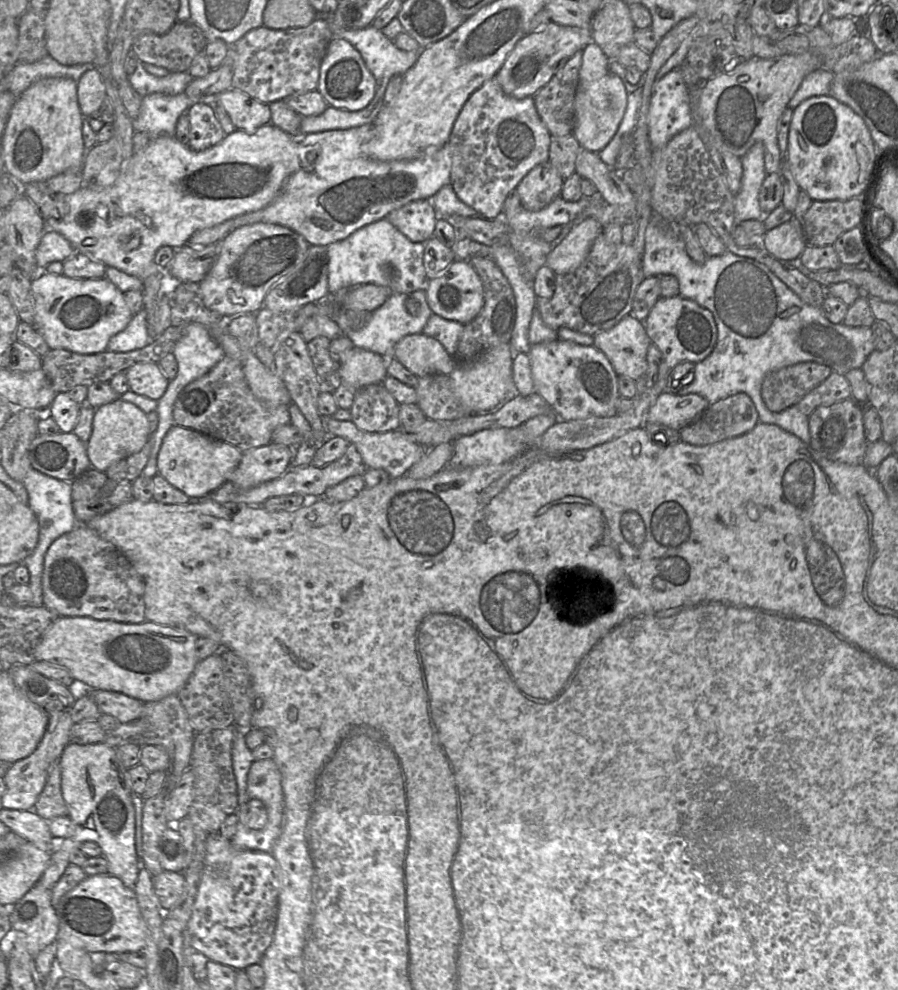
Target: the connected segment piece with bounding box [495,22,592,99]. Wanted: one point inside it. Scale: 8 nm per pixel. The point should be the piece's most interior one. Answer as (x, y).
(533, 61)

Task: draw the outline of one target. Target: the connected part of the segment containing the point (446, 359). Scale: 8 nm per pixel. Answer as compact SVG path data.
M422 332L403 337L394 347L394 358L418 378L431 374L450 375L456 366L456 360L442 344Z

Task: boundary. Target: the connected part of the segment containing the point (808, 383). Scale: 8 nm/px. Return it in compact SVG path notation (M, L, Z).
M806 361L768 373L762 382L761 397L772 412L796 405L807 393L822 383L832 370Z

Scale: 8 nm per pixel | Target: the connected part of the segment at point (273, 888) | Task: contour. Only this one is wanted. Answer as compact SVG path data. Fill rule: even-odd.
M219 832L211 834L187 924L190 949L235 970L260 963L274 938L279 893L280 868L271 853L237 849Z

